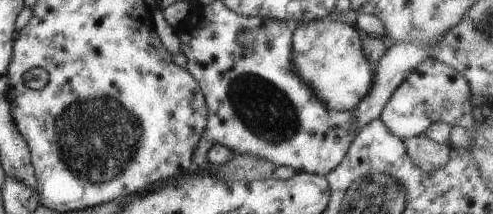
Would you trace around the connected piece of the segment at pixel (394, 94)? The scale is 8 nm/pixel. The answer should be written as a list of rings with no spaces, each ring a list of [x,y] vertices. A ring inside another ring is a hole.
[[[429,57],[422,59],[391,92],[378,118],[401,141],[423,134],[433,122],[443,122],[465,130],[475,123],[471,116],[471,96],[470,87],[461,73]]]

